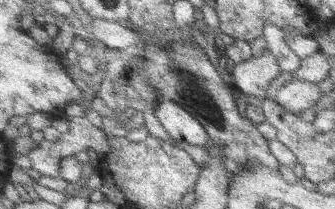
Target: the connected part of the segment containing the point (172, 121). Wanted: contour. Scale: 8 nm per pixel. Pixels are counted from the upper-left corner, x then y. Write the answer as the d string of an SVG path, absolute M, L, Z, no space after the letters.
M164 98L158 102L155 109L155 114L160 119L162 125L166 131L173 137L178 143L186 144L190 148L194 148L199 151L199 147L207 145L212 139L208 128L204 123L201 123L200 119L193 112L187 111L180 103L177 103L171 99Z

